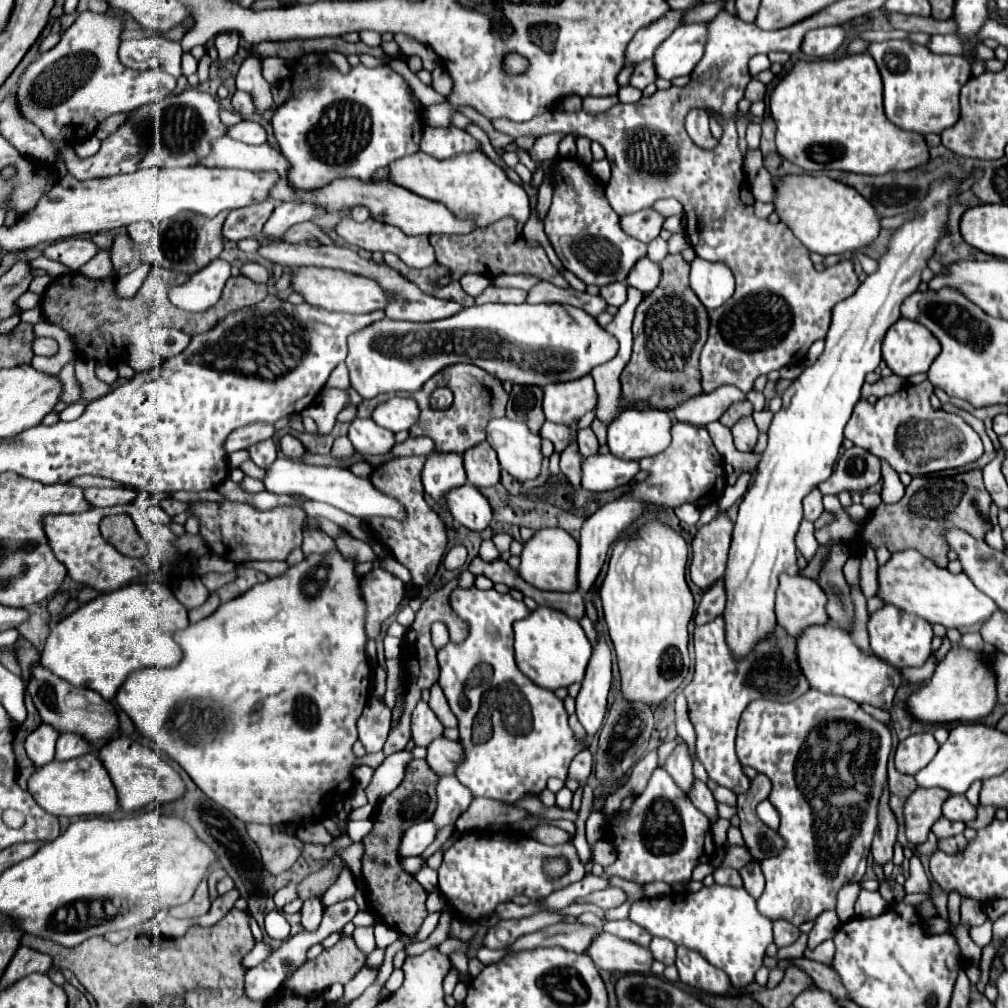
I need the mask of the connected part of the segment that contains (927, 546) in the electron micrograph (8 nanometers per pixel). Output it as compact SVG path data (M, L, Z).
M970 470L956 476L916 476L912 484L906 488L906 494L896 504L880 504L876 512L872 512L872 520L860 526L860 540L850 544L852 550L860 552L864 544L872 548L884 546L890 552L900 552L914 548L930 558L940 568L948 564L948 542L944 532L952 526L968 532L970 536L984 540L986 532L992 530L988 520L992 498L982 482L982 470Z

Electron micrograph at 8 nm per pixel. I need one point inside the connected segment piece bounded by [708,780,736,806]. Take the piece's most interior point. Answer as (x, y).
(722, 794)

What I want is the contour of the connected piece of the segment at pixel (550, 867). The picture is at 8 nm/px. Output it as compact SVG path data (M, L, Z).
M554 856L554 858L548 858L546 864L544 864L544 874L548 878L556 878L556 876L564 876L568 872L568 860L564 860L562 856Z

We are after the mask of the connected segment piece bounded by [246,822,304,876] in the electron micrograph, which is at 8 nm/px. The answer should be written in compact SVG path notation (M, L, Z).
M246 824L248 836L258 844L260 854L262 854L262 866L268 874L276 876L292 868L296 858L300 856L302 850L302 840L296 836L286 836L286 834L274 834L270 826L264 824Z

